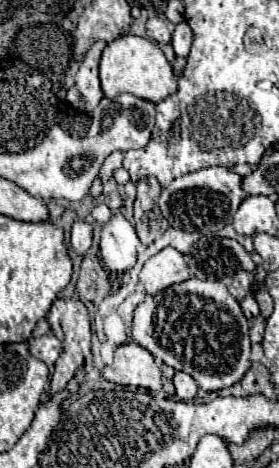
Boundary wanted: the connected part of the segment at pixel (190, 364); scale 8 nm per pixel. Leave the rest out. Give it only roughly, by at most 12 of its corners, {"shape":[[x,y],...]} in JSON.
{"shape":[[189,278],[135,308],[129,340],[205,392],[251,366],[221,282]]}

